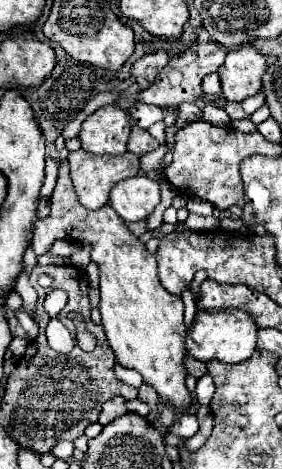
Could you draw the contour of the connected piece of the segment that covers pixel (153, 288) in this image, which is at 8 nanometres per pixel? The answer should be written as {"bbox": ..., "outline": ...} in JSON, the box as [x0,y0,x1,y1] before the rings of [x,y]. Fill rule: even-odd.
{"bbox":[33,160,191,410],"outline":[[[65,160],[61,162],[57,186],[51,196],[51,214],[35,222],[33,250],[45,254],[55,240],[73,240],[81,246],[91,244],[91,262],[99,266],[99,312],[117,362],[125,368],[139,370],[143,380],[153,386],[163,400],[171,402],[175,410],[187,410],[191,394],[185,386],[187,370],[183,368],[187,334],[183,326],[183,300],[161,286],[155,252],[149,252],[147,246],[131,234],[111,206],[99,210],[79,206]]]}

